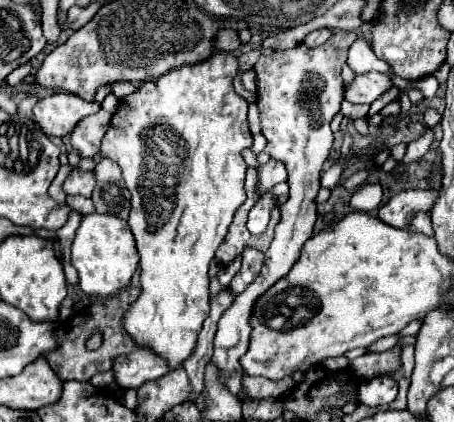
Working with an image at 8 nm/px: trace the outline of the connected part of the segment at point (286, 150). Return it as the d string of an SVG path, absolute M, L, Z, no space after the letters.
M335 32L329 42L307 48L299 44L291 50L279 50L269 56L261 56L255 64L257 72L257 108L261 118L261 132L267 138L265 152L273 160L281 160L289 170L289 200L279 204L275 198L275 206L281 210L281 222L275 228L275 238L265 252L265 262L261 274L251 282L251 286L239 294L225 310L219 320L219 330L215 334L215 354L211 362L219 368L219 382L227 386L231 374L241 370L239 358L245 354L249 344L249 314L253 314L253 302L273 286L279 278L283 278L291 266L297 262L299 252L307 238L313 234L313 224L317 220L315 196L319 192L319 176L323 162L329 156L333 146L333 132L329 128L333 116L339 112L343 102L343 80L341 68L347 62L347 48L355 42L355 32Z

